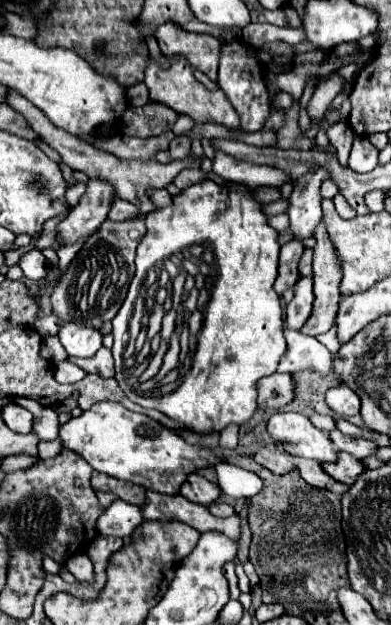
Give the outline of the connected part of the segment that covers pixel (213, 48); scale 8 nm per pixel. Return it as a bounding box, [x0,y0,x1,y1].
[155,23,221,79]

